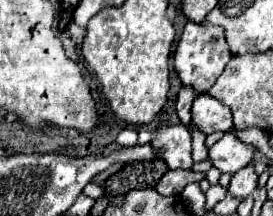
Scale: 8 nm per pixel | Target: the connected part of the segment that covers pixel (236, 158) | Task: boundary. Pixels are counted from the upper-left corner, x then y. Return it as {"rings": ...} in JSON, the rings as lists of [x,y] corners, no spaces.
{"rings":[[[224,133],[224,137],[214,147],[210,147],[210,161],[222,173],[234,175],[244,165],[252,163],[254,151],[256,149],[252,145],[238,141],[232,133]]]}

